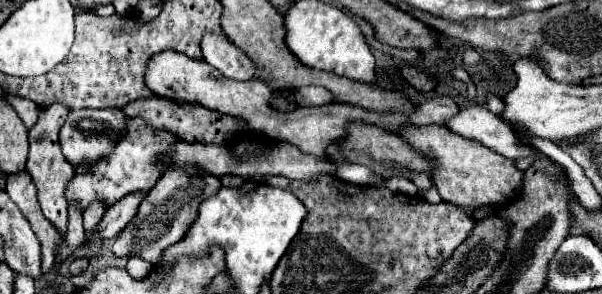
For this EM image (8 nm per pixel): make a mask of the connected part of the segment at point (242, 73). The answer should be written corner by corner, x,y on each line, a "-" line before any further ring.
205,34
203,42
203,58
207,64
217,68
223,76
231,80
253,80
257,78
253,62
227,38

